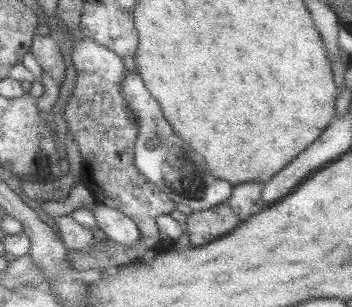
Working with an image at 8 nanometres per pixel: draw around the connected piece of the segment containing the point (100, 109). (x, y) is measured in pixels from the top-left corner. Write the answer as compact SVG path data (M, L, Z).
M84 37L76 43L72 41L70 56L76 80L62 117L69 137L80 150L83 182L93 192L95 202L130 217L141 235L150 237L154 243L161 238L156 217L169 214L176 204L134 166L132 151L138 136L138 124L120 92L120 81L125 75L123 59L111 49Z

